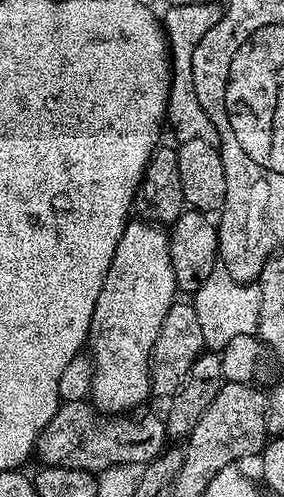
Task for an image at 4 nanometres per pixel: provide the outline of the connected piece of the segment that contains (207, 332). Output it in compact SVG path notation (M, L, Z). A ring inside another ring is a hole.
M218 263L207 276L195 294L192 302L197 312L205 346L212 351L227 348L240 337L252 336L257 332L257 321L260 318L260 289L252 283L234 280L226 271L223 263Z

